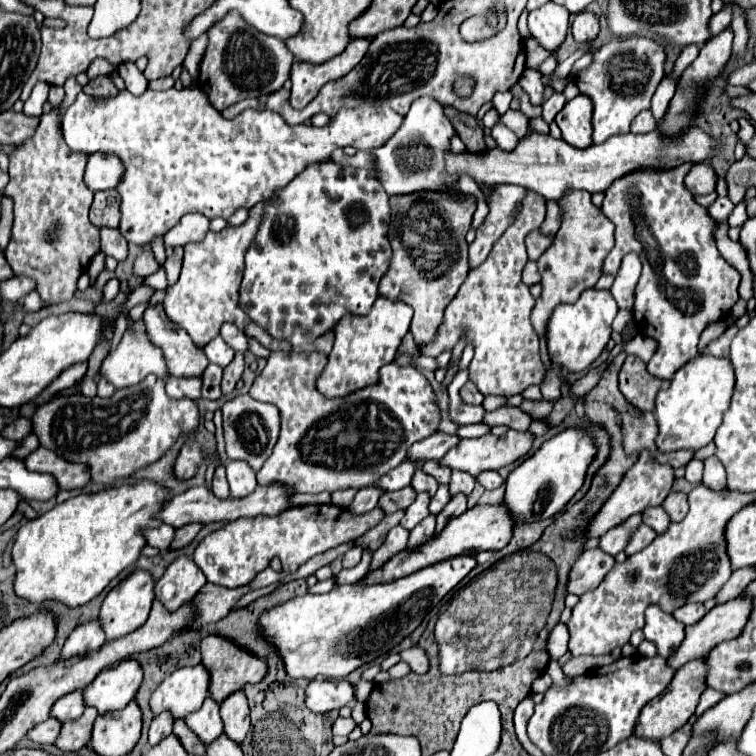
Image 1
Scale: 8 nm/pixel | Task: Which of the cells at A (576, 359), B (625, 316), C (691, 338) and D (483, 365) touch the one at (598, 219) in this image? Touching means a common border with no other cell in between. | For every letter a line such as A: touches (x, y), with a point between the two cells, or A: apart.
A: touches (563, 304)
B: apart
C: touches (613, 235)
D: touches (531, 320)

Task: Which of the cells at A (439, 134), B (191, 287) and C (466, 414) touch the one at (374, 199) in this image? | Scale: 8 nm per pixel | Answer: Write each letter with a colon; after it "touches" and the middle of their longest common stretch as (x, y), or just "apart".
A: touches (381, 183)
B: touches (242, 263)
C: apart

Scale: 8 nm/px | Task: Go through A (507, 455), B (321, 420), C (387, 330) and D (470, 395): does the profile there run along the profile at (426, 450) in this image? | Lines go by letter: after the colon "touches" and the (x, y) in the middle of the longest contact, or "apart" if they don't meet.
A: touches (447, 450)
B: touches (415, 442)
C: apart
D: apart

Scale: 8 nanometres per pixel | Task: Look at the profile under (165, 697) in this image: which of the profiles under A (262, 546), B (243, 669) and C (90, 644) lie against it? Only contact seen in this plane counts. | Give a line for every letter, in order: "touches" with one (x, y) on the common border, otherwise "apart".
A: apart
B: touches (209, 678)
C: apart

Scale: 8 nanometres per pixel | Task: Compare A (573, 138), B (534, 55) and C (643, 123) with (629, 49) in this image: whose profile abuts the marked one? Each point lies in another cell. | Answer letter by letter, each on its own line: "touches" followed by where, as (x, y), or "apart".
A: touches (590, 115)
B: apart
C: touches (635, 117)

